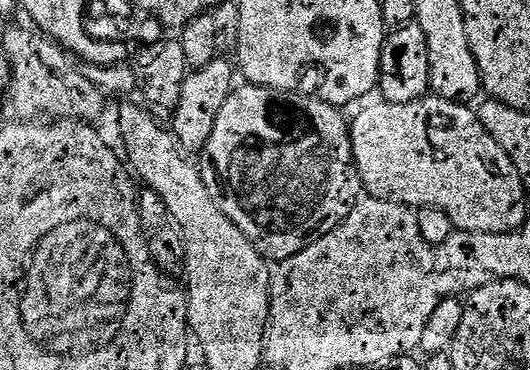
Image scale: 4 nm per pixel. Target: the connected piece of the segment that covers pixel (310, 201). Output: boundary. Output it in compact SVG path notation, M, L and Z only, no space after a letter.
M244 84L241 87L241 90L233 89L228 95L233 94L228 99L225 97L219 103L212 120L208 142L198 154L200 155L198 173L200 179L204 181L206 192L210 192L212 203L222 212L222 216L226 216L226 220L230 220L238 228L238 232L245 234L265 259L274 260L274 242L278 242L278 260L283 260L325 225L323 222L331 216L332 209L335 208L336 201L340 198L340 193L347 188L348 174L350 178L350 150L346 143L349 141L350 134L346 129L346 118L340 115L343 113L320 98L311 98L305 94L288 94L285 90L272 90L269 86Z

